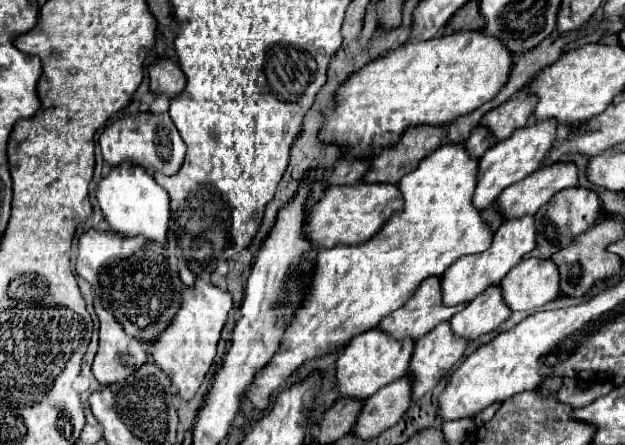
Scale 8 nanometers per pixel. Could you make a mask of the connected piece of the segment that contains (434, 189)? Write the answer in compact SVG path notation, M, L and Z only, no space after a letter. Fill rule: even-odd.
M448 142L442 148L434 150L430 156L426 156L418 168L410 174L406 174L400 180L400 192L404 196L404 210L400 214L394 214L390 222L368 242L356 244L356 246L336 246L330 250L322 250L316 258L316 272L312 280L310 296L306 298L304 308L300 308L288 326L280 352L274 354L270 364L258 374L258 378L252 382L252 386L246 390L246 398L252 402L256 410L264 410L270 402L270 394L278 390L284 380L304 362L316 356L324 356L334 350L334 346L348 344L354 336L376 328L386 314L392 314L418 290L420 282L428 276L440 276L446 272L446 268L456 262L460 256L466 254L478 254L484 252L494 232L490 224L482 220L482 212L472 204L472 196L476 190L476 174L478 174L478 162L472 158L466 150L464 142Z

